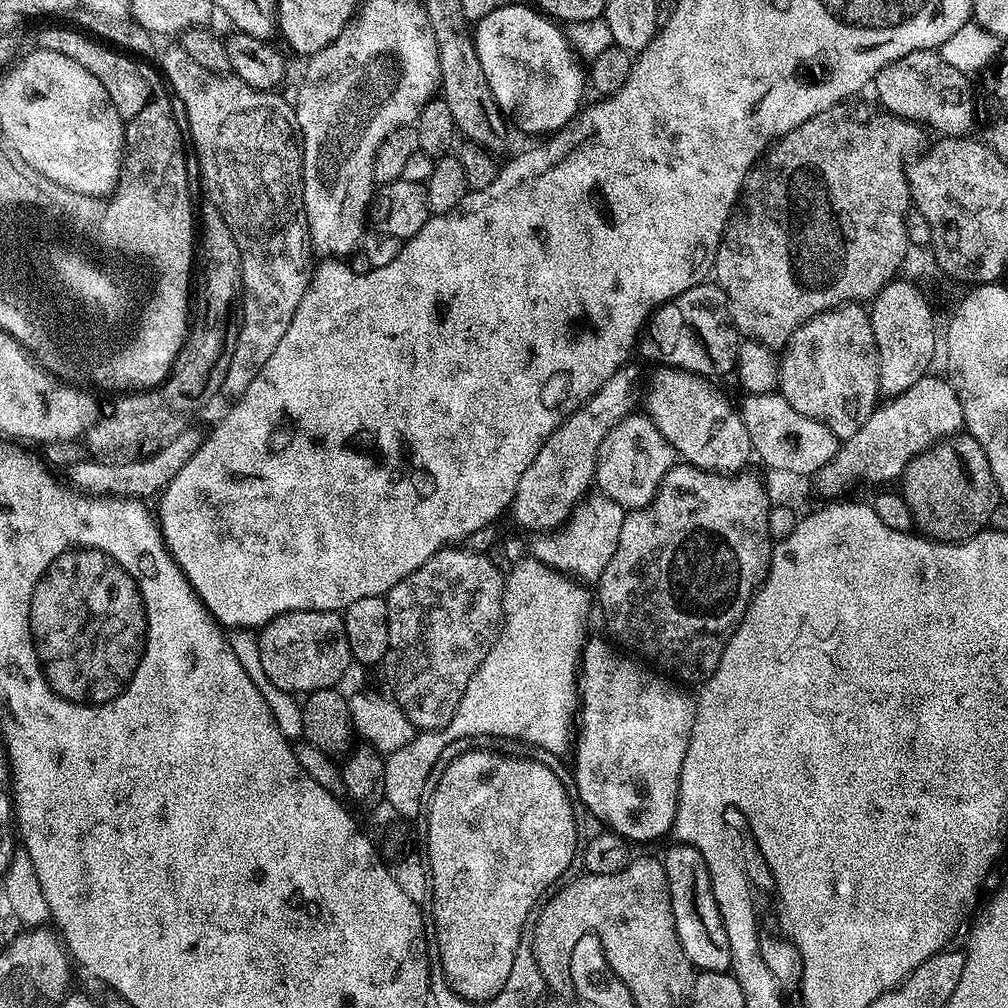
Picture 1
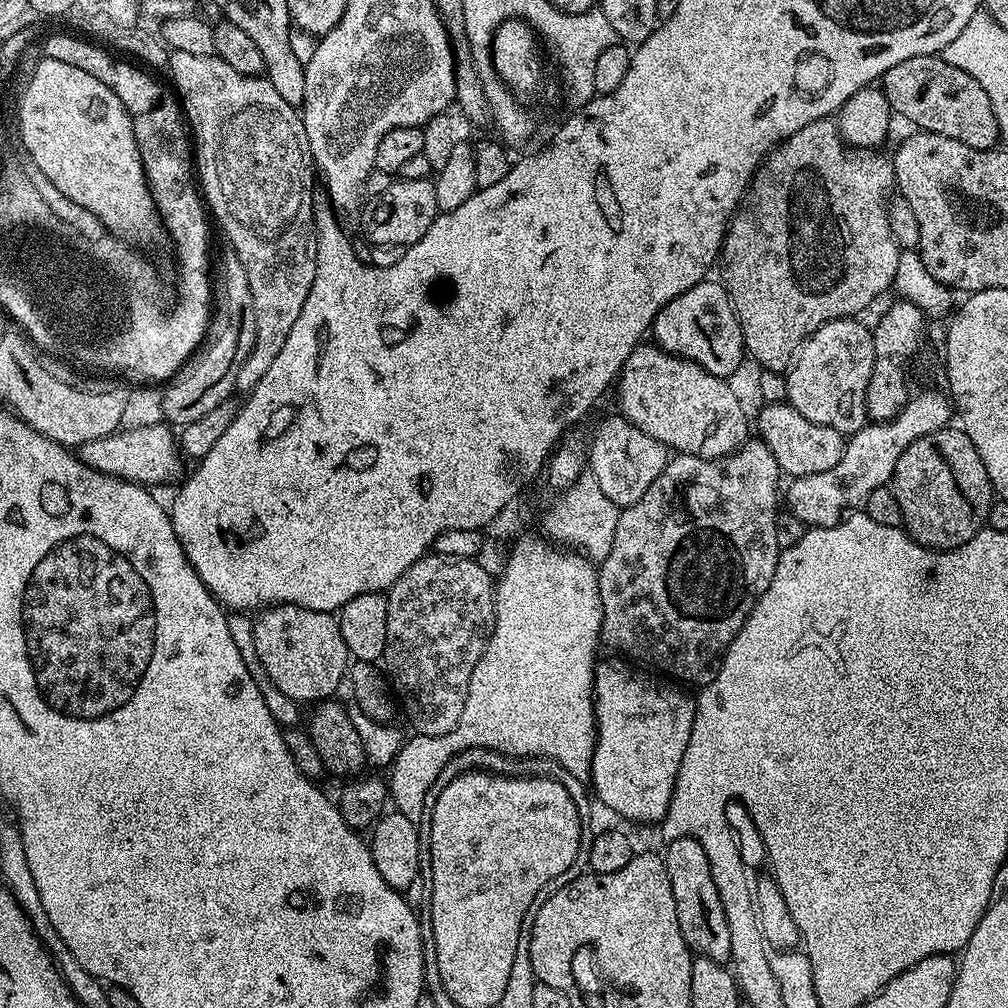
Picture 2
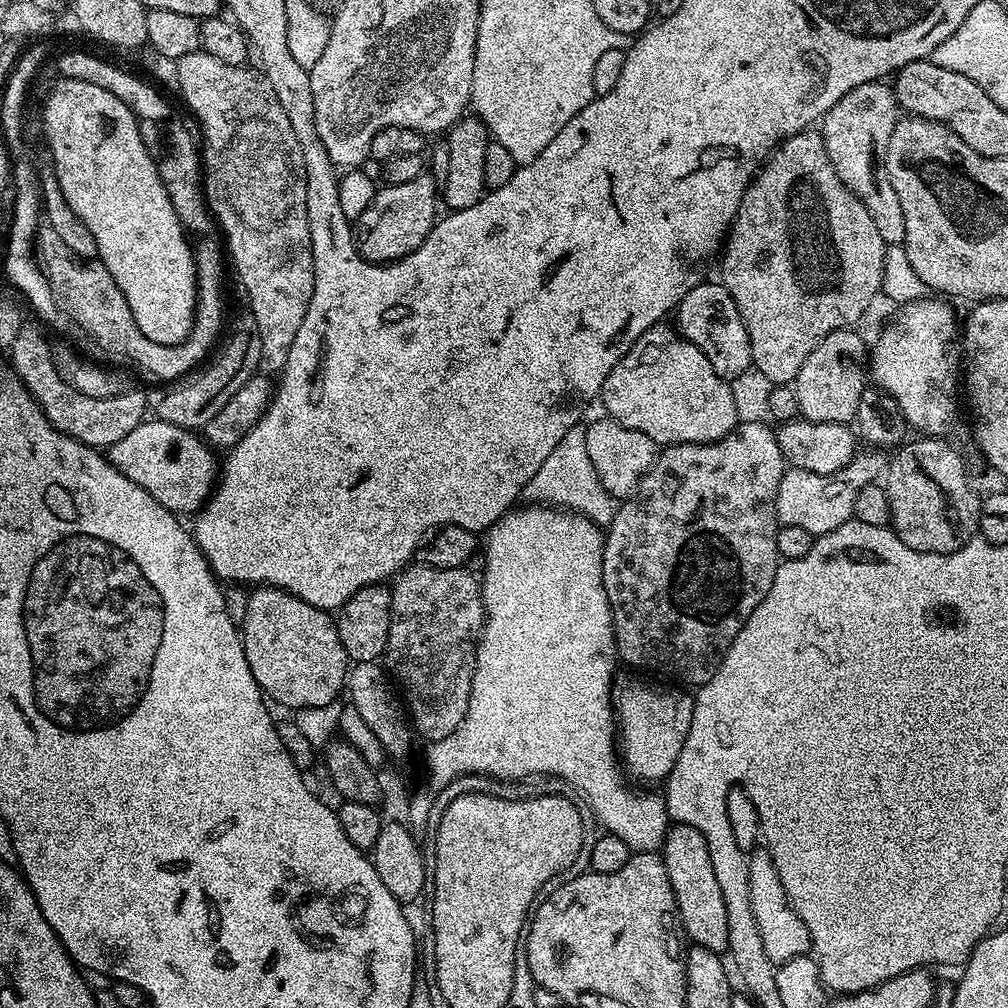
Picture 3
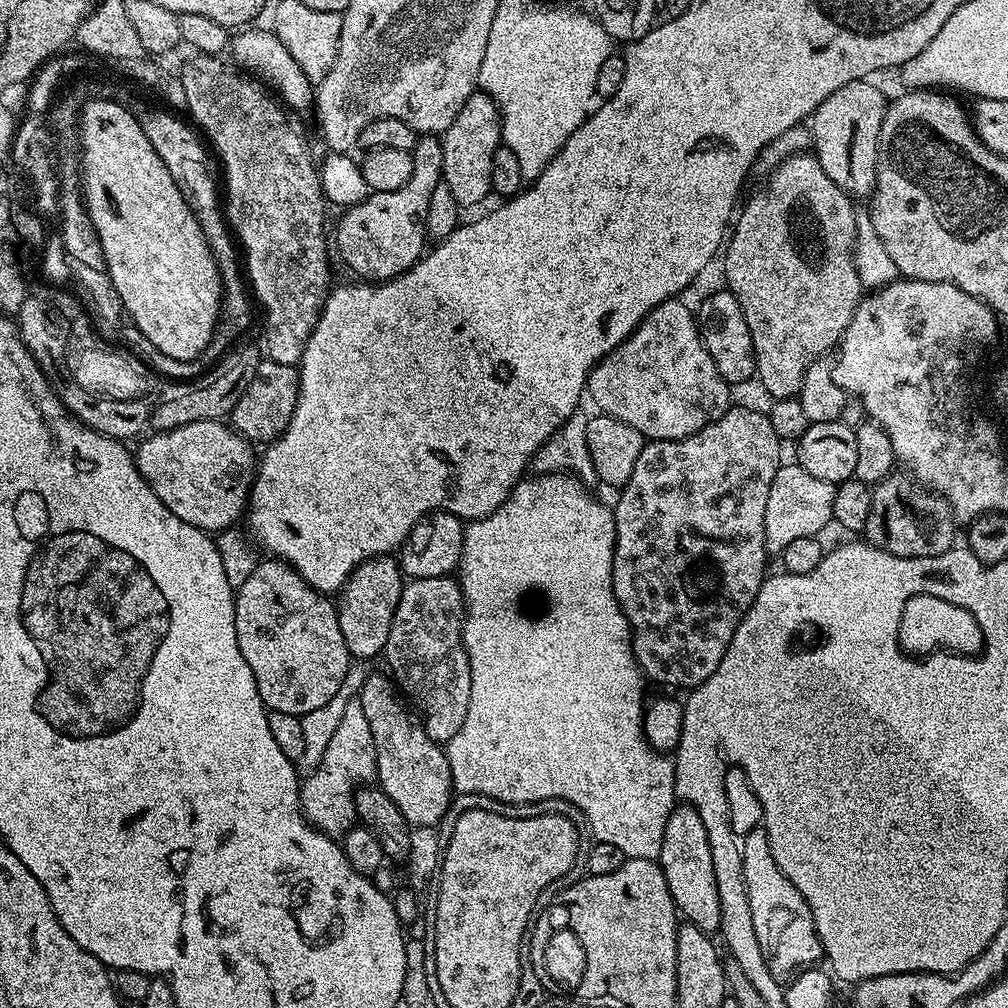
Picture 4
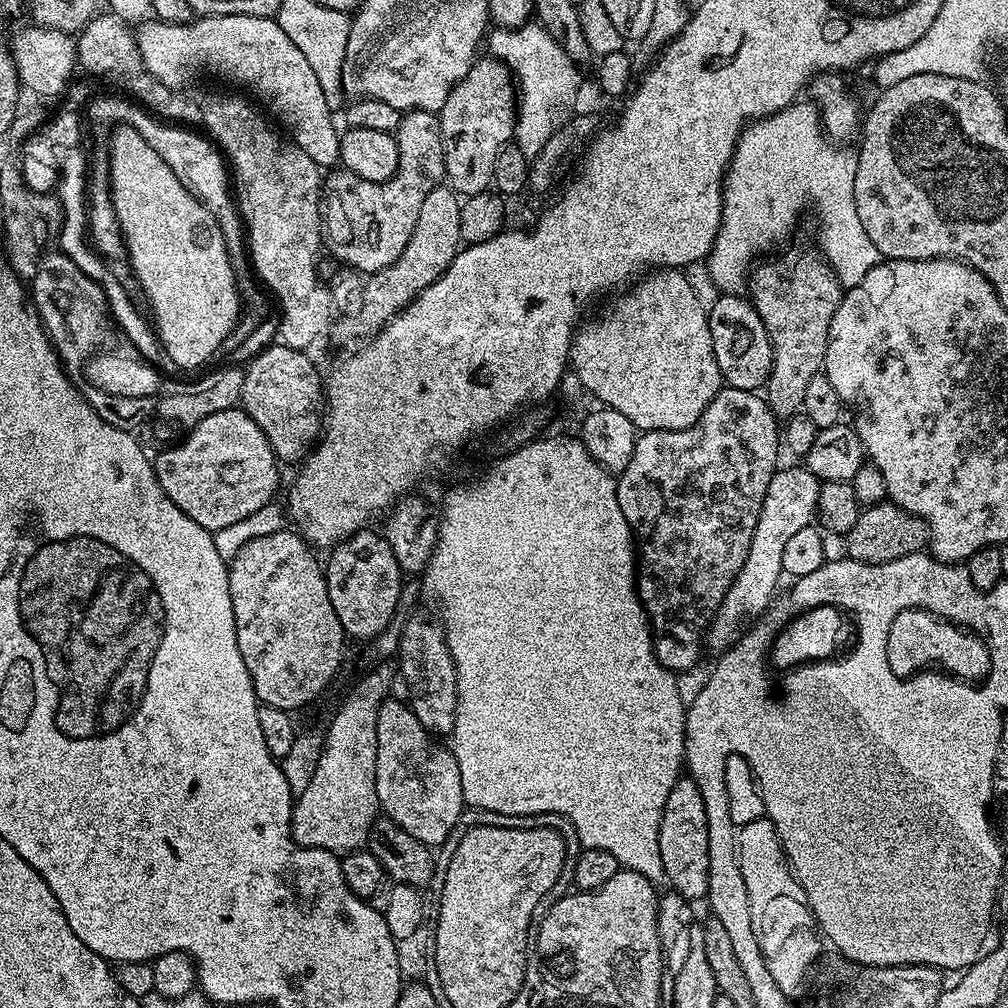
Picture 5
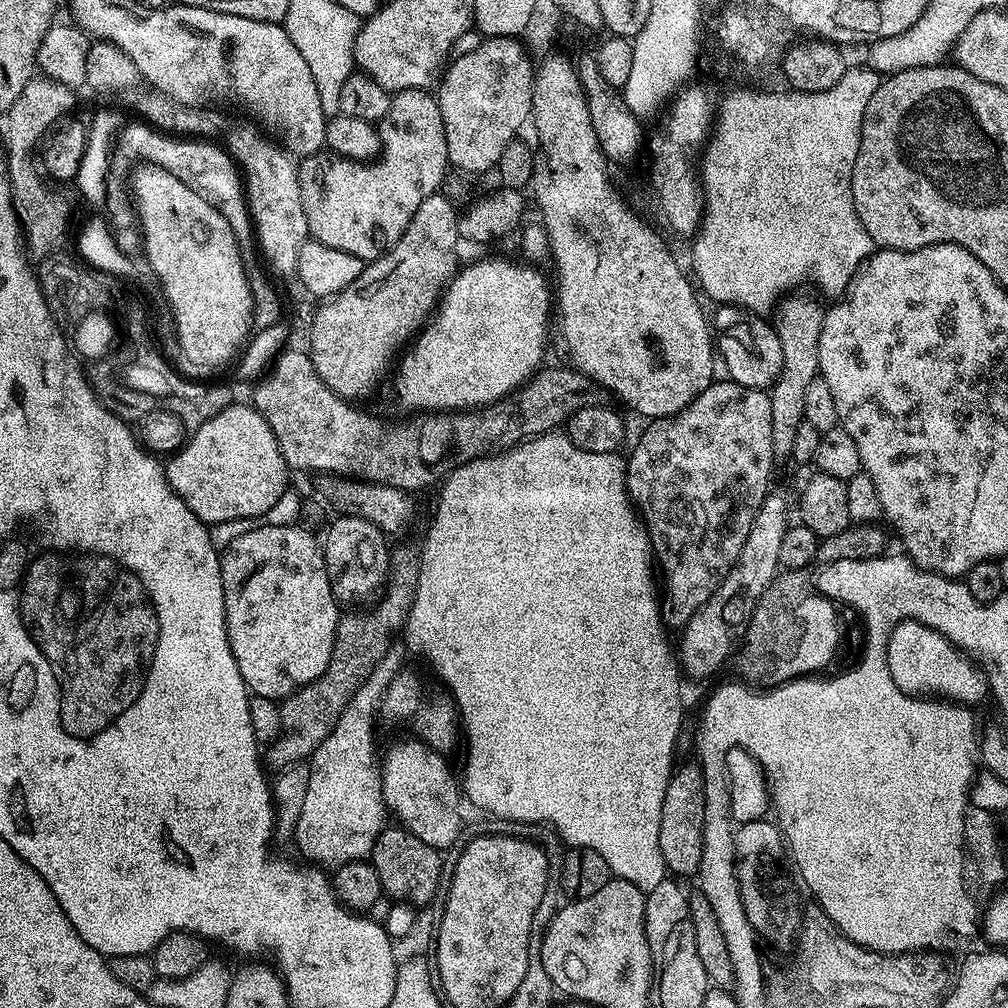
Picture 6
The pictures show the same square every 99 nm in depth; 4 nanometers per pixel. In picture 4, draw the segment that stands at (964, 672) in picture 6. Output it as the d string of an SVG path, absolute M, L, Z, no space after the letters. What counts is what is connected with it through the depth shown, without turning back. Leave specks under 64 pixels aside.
M912 595L907 600L899 618L899 644L902 651L912 656L928 655L940 649L974 656L985 645L978 620L966 608L936 595Z

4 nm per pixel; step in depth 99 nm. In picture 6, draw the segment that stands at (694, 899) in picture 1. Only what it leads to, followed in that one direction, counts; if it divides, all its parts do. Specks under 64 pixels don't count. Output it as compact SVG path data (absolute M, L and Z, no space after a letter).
M699 759L688 760L671 773L662 799L662 814L658 841L669 873L677 877L699 873L704 849L704 823L706 822L706 778Z

